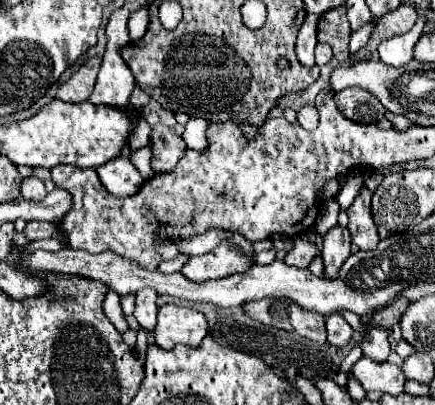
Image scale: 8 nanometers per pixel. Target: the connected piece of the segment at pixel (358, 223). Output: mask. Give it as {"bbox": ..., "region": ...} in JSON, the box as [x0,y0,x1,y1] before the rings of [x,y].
{"bbox":[347,185,379,251],"region":[[[365,185],[359,189],[359,195],[355,197],[355,201],[347,209],[347,213],[349,213],[347,227],[351,231],[353,243],[361,251],[373,251],[379,243],[379,235],[377,235],[377,227],[371,219],[371,191]]]}

